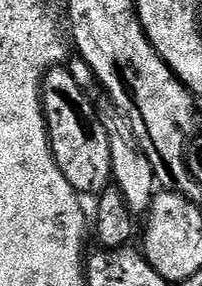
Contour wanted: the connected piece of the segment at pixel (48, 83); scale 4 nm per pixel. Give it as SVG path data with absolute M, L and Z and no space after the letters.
M54 68L51 70L44 71L41 80L41 107L45 113L45 127L49 129L49 143L51 144L51 152L55 156L55 164L59 164L59 172L63 172L63 176L67 176L67 180L71 184L71 188L75 188L77 193L82 196L88 196L88 194L93 194L92 196L100 196L102 192L110 189L112 174L112 160L111 160L111 149L108 144L107 132L104 130L103 125L101 125L98 116L98 107L95 105L94 99L88 97L79 85L75 84L75 79L72 76L68 68Z

